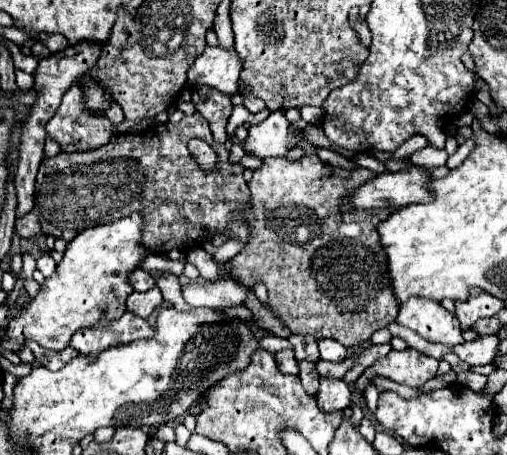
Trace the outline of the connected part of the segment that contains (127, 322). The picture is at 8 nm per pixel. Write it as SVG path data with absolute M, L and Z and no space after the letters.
M125 312L117 322L111 322L109 326L75 332L69 346L75 348L81 356L91 356L89 362L93 362L93 358L99 352L103 352L103 350L107 350L111 346L129 344L133 340L153 338L153 334L155 334L155 330L147 320L137 318L131 312Z

